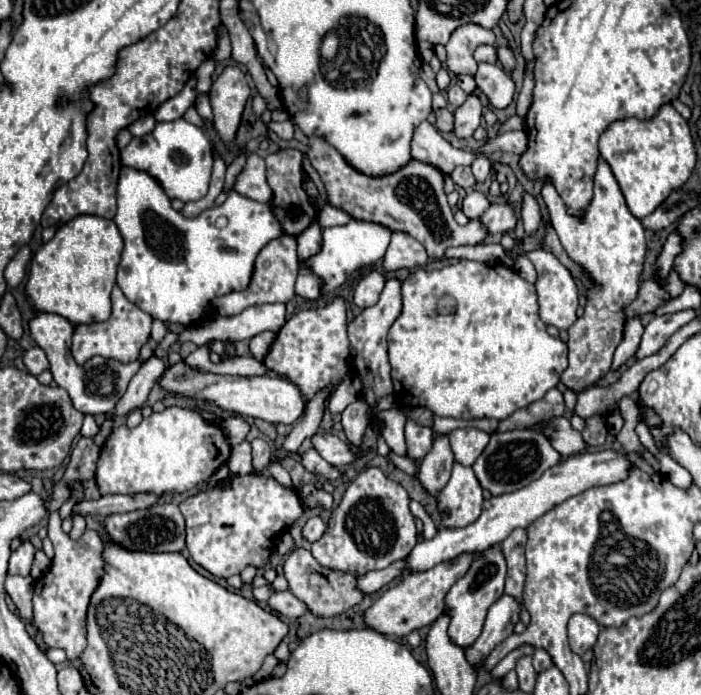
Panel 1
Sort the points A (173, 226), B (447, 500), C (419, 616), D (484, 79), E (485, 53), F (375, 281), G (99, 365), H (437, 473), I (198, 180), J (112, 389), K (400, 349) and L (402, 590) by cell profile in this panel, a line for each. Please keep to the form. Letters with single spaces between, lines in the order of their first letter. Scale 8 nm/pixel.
A
B
C L
D
E
F
G J
H
I
K

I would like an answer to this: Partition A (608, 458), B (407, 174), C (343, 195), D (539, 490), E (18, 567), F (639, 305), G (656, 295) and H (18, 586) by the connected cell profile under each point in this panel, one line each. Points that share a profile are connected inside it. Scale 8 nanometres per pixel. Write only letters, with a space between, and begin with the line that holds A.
A D
B C
E
F G
H

